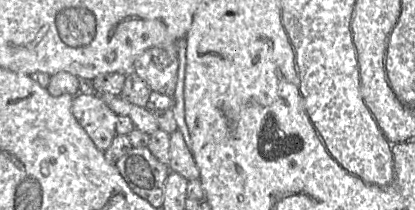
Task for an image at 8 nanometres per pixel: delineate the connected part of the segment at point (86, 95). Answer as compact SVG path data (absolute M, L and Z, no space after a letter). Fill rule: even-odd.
M90 90L74 96L72 114L102 152L111 145L116 135L116 115L102 99Z

